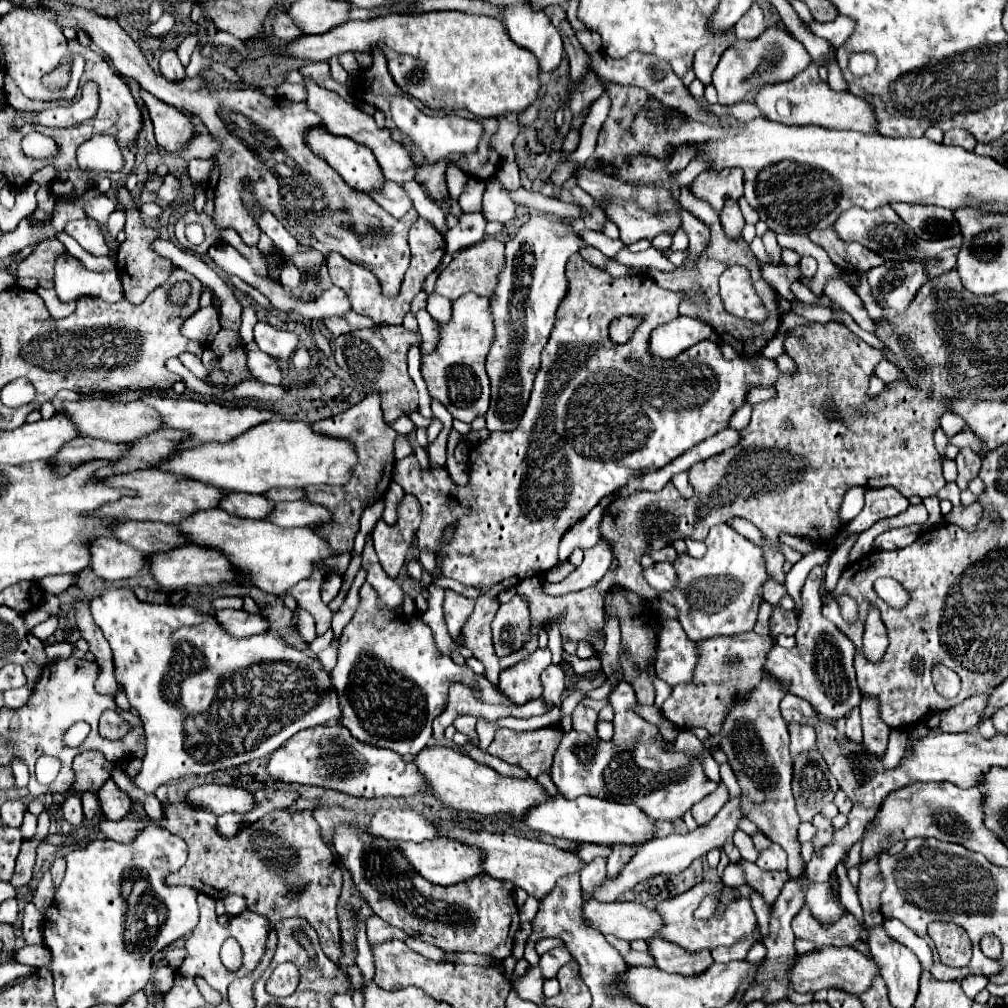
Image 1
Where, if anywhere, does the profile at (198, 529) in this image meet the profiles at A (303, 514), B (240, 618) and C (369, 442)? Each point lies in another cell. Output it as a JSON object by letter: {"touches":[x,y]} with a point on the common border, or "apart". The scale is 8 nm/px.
{"A":{"touches":[286,527]},"B":"apart","C":{"touches":[323,539]}}

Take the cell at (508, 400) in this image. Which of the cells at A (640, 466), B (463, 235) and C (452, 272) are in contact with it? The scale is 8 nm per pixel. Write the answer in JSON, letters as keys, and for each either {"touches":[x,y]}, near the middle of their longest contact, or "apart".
{"A":{"touches":[543,348]},"B":"apart","C":{"touches":[500,271]}}

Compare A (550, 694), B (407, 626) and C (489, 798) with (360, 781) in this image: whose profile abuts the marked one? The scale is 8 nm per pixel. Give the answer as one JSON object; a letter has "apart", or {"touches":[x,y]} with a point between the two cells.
{"A":"apart","B":{"touches":[371,743]},"C":{"touches":[419,773]}}

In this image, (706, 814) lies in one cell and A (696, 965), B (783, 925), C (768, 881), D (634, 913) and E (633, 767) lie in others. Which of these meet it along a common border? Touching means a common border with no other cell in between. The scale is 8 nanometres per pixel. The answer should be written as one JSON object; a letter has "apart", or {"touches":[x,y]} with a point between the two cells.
{"A":"apart","B":"apart","C":"apart","D":"apart","E":{"touches":[703,797]}}

